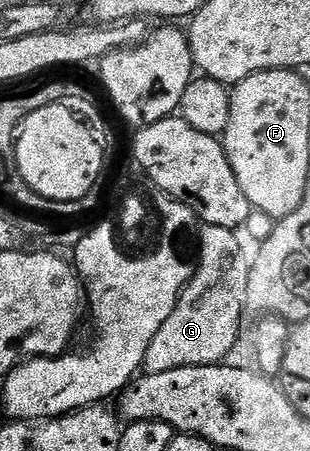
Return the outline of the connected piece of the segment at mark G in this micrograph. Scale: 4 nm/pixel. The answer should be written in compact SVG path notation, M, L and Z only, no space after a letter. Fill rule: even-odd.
M203 226L200 231L200 246L196 251L194 276L189 285L178 298L176 309L172 309L172 317L160 325L160 333L152 337L152 345L148 345L148 353L142 362L145 374L168 373L168 369L181 367L209 367L223 362L222 359L238 343L241 333L242 315L246 311L246 294L248 293L248 277L250 276L251 256L246 256L237 234L228 229Z

